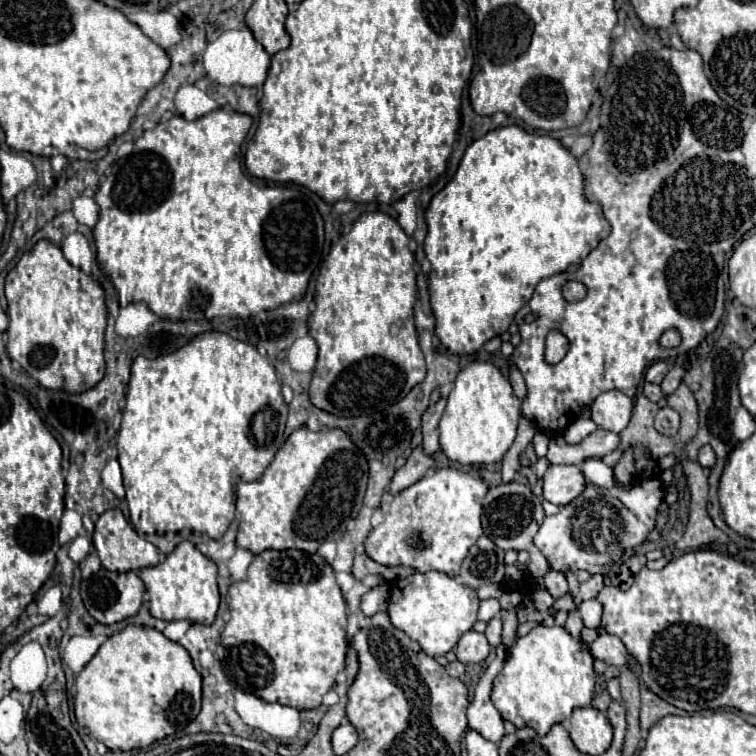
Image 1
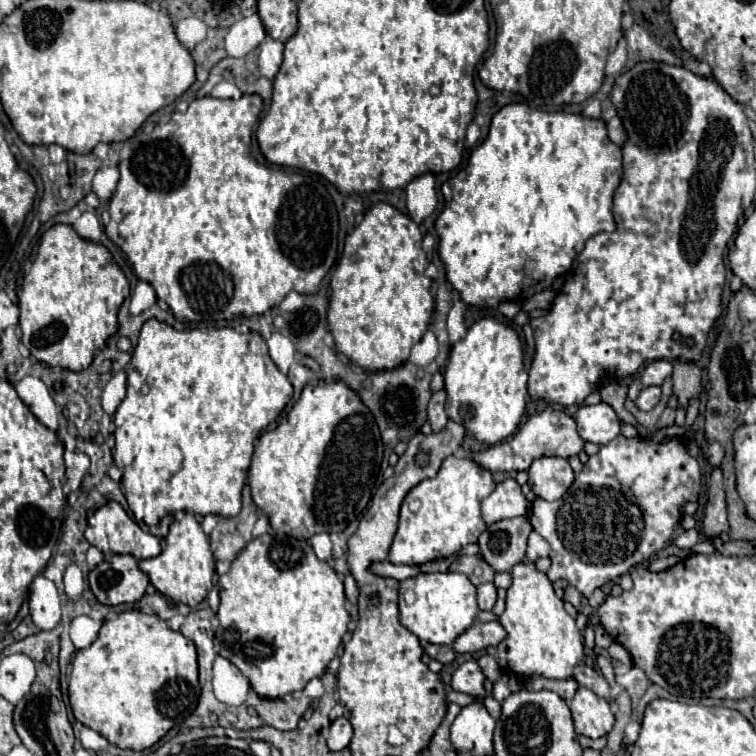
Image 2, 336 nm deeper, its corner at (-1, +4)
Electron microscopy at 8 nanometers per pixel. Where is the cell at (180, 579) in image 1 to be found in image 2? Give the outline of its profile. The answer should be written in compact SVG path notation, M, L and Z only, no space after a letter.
M185 513L181 521L173 521L165 537L165 549L153 559L139 561L139 567L143 573L149 575L155 589L169 597L173 603L185 603L189 607L195 607L213 587L215 557L209 547L209 537L203 533L193 513Z

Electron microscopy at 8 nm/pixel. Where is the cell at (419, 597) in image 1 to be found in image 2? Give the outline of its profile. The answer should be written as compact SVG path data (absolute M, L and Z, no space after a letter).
M419 573L401 581L399 587L399 619L421 641L435 645L451 645L467 631L479 613L475 585L463 573Z

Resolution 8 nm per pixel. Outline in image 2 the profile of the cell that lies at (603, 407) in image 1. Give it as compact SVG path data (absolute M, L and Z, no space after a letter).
M607 403L581 405L575 411L575 421L581 439L597 445L613 441L613 437L617 437L621 431L619 417Z

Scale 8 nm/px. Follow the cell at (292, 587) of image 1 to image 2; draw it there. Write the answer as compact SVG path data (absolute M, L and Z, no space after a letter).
M265 537L265 539L253 539L231 563L231 569L221 575L219 579L219 587L221 587L221 605L217 611L217 619L219 619L219 633L217 633L217 647L215 651L225 657L227 661L231 661L251 683L251 689L259 695L259 697L267 697L267 699L277 699L277 697L285 697L293 691L303 689L313 677L321 677L327 669L327 663L335 657L337 647L341 645L343 635L347 633L347 623L349 623L349 613L345 609L345 593L343 593L343 583L337 577L337 573L329 567L327 561L319 561L317 555L313 553L311 545L305 539L295 539L295 537Z

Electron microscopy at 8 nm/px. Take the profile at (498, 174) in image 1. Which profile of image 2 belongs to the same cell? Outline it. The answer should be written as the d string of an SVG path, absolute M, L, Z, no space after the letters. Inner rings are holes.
M509 103L509 105L501 107L491 121L491 129L489 129L487 139L471 153L467 167L461 169L451 181L443 183L443 187L441 187L443 197L445 197L445 211L435 221L435 231L439 235L439 255L445 263L447 279L461 293L461 299L467 305L477 305L477 307L493 307L493 305L499 305L501 301L521 301L521 299L531 297L537 291L551 287L551 281L555 277L565 275L569 271L569 267L573 265L575 257L581 253L581 249L585 247L585 241L589 237L593 237L601 231L607 231L607 233L615 231L615 219L611 215L611 203L613 203L613 193L615 193L617 185L621 183L621 173L623 173L621 147L613 145L609 141L605 121L589 119L589 117L565 113L565 111L547 113L547 111L531 109L527 103ZM527 259L535 261L535 269L529 275L525 273Z

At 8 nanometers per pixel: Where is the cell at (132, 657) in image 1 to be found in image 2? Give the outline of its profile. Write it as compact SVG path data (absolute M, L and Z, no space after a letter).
M125 611L117 619L103 623L99 637L87 647L79 649L73 657L73 671L69 679L69 703L73 715L83 725L101 733L109 743L143 751L155 745L167 731L185 721L199 701L197 681L197 651L191 639L173 631L157 615L145 615L141 611Z

